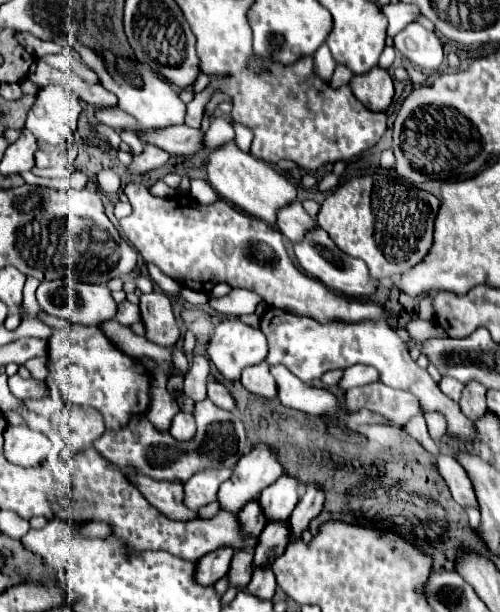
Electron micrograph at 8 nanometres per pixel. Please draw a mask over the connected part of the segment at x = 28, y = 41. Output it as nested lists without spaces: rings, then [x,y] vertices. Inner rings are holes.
[[[16,33],[16,39],[25,48],[26,51],[40,58],[46,55],[46,51],[50,53],[59,53],[61,46],[54,41],[42,41],[30,34]]]

